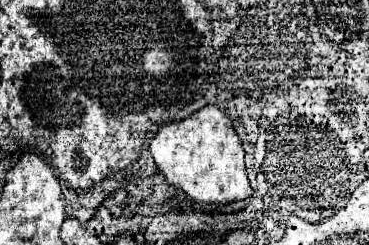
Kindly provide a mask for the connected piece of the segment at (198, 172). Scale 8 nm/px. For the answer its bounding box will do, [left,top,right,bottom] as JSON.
[150,105,252,205]

